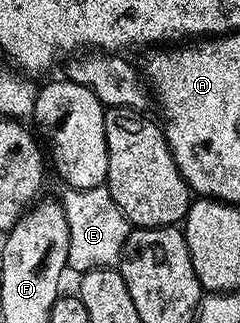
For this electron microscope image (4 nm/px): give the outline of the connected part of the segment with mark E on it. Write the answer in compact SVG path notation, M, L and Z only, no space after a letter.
M102 184L90 188L74 188L61 195L60 201L70 229L70 249L67 253L69 269L83 274L86 271L117 267L132 226L110 196L108 188Z

